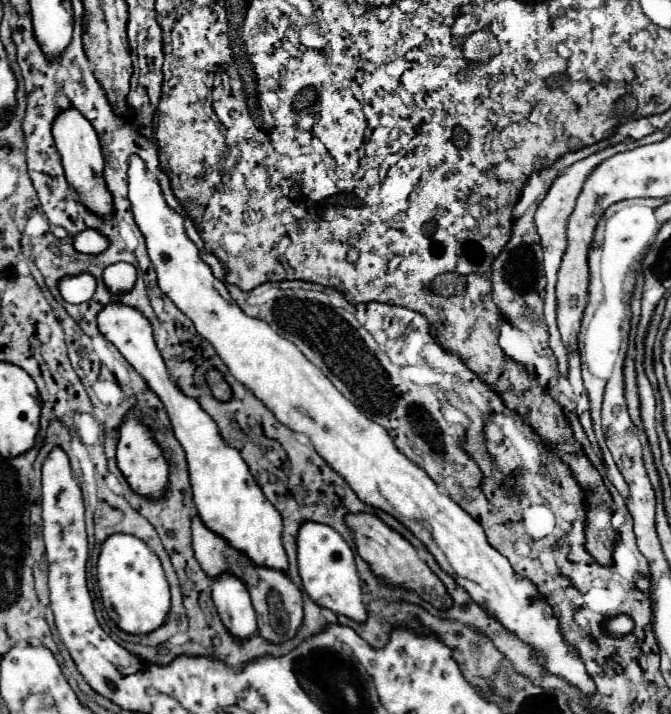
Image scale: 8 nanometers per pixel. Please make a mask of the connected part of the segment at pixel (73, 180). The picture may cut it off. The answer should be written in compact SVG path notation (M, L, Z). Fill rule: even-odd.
M74 107L62 109L52 123L52 137L54 137L56 149L62 157L66 179L78 191L80 201L98 215L110 215L112 213L112 195L108 195L108 189L104 187L104 179L102 179L104 157L102 157L102 151L98 145L98 135L96 135L92 123Z

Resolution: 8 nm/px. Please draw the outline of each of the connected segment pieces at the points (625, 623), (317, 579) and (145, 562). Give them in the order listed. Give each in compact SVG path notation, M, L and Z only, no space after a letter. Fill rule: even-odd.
M614 617L614 619L608 619L606 623L606 631L612 633L612 635L628 635L634 631L634 623L630 617Z
M308 519L298 529L296 545L298 545L298 571L302 577L302 585L304 591L314 599L314 603L320 603L322 607L328 607L336 613L348 615L350 619L362 623L366 619L366 607L362 603L354 551L340 537L340 533L336 533L330 525Z
M126 533L110 535L100 549L96 577L104 607L110 619L122 631L142 635L154 631L164 623L170 607L170 587L158 557L148 549L144 541Z

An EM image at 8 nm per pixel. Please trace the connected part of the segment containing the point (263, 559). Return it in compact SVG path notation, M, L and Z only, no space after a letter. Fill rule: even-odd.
M114 301L100 309L98 329L110 343L114 343L114 347L124 355L124 359L148 381L150 389L164 403L172 421L174 435L186 451L194 503L200 519L204 519L204 525L212 527L212 531L216 531L218 535L224 535L224 539L228 539L232 547L240 547L240 551L244 551L256 565L286 571L288 559L280 539L280 513L262 493L240 451L226 445L214 419L200 407L200 403L194 397L182 393L182 389L170 377L164 359L156 349L150 321L138 309Z

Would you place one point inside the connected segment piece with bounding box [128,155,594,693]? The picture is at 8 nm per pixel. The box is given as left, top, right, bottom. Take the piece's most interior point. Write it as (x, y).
(298, 393)

